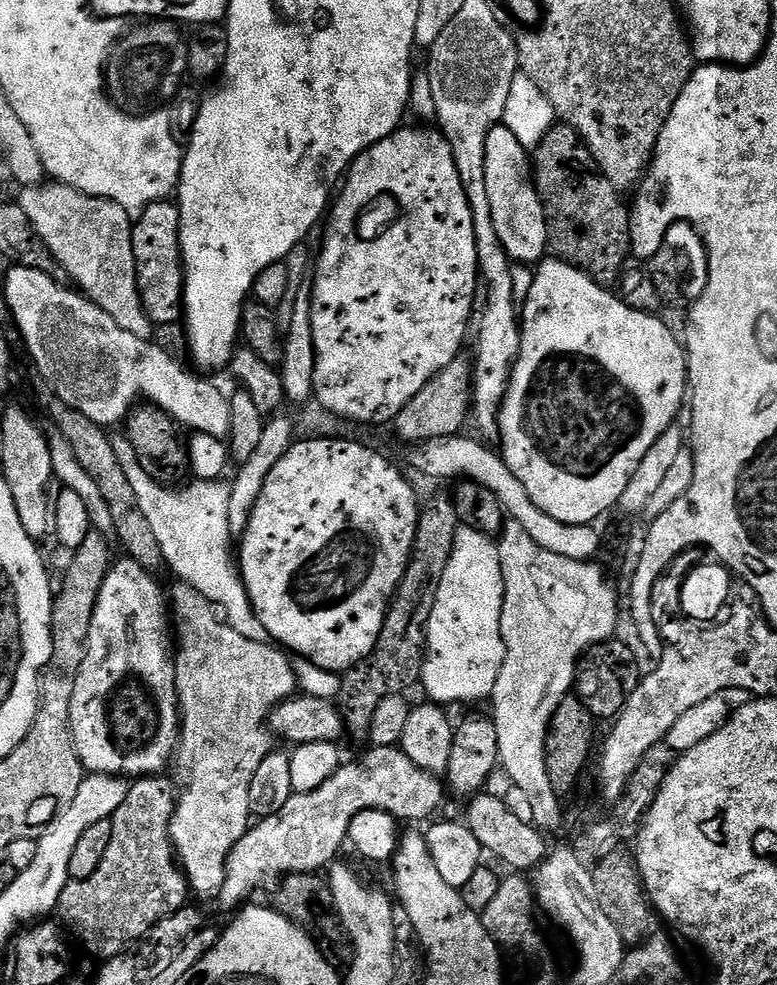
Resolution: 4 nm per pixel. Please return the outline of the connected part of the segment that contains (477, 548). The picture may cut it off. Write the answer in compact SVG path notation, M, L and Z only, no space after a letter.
M460 527L454 538L454 550L450 554L450 562L446 562L446 574L442 574L442 583L438 586L438 598L434 598L434 610L430 614L428 623L428 646L424 653L424 670L422 673L422 688L429 701L441 706L448 704L472 704L475 700L487 701L491 697L494 686L498 682L498 674L502 670L500 647L504 644L500 623L502 622L502 602L504 601L504 583L502 582L502 562L497 541L493 537L482 534L473 528Z

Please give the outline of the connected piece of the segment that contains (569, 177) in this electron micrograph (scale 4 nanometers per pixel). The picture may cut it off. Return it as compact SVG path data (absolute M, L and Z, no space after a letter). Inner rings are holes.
M557 123L551 132L544 135L534 150L531 162L536 192L544 207L544 217L548 219L548 247L555 259L565 260L578 271L586 273L595 284L615 285L629 263L628 252L633 251L630 208L620 201L621 193L600 175L592 151L584 145L584 139L566 123Z

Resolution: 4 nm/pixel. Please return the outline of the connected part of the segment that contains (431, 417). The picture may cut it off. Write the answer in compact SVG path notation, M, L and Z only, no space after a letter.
M458 358L446 366L406 406L394 421L395 427L400 427L400 436L411 442L423 442L425 440L437 440L443 436L454 436L465 431L464 423L469 423L472 411L472 366L471 359Z

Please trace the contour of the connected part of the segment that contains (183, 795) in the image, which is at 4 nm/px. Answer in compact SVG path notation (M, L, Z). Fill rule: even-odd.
M181 582L174 584L172 592L170 588L170 616L174 621L174 663L176 666L176 699L180 714L180 735L174 753L174 768L176 764L174 784L178 789L178 799L176 801L176 812L172 815L170 834L172 835L172 847L176 853L179 867L186 877L187 887L191 891L193 888L200 896L215 897L219 893L220 887L226 878L227 859L230 858L234 846L238 845L238 840L247 834L250 821L254 816L251 812L249 801L250 782L254 782L254 774L257 772L258 766L262 766L262 762L274 750L274 744L272 744L272 740L274 741L273 733L266 727L268 714L276 705L281 704L283 700L289 699L297 691L298 685L293 668L293 661L279 647L273 646L268 642L264 644L242 637L241 634L238 634L223 619L218 618L216 620L215 614L212 613L214 611L213 605L194 586Z

